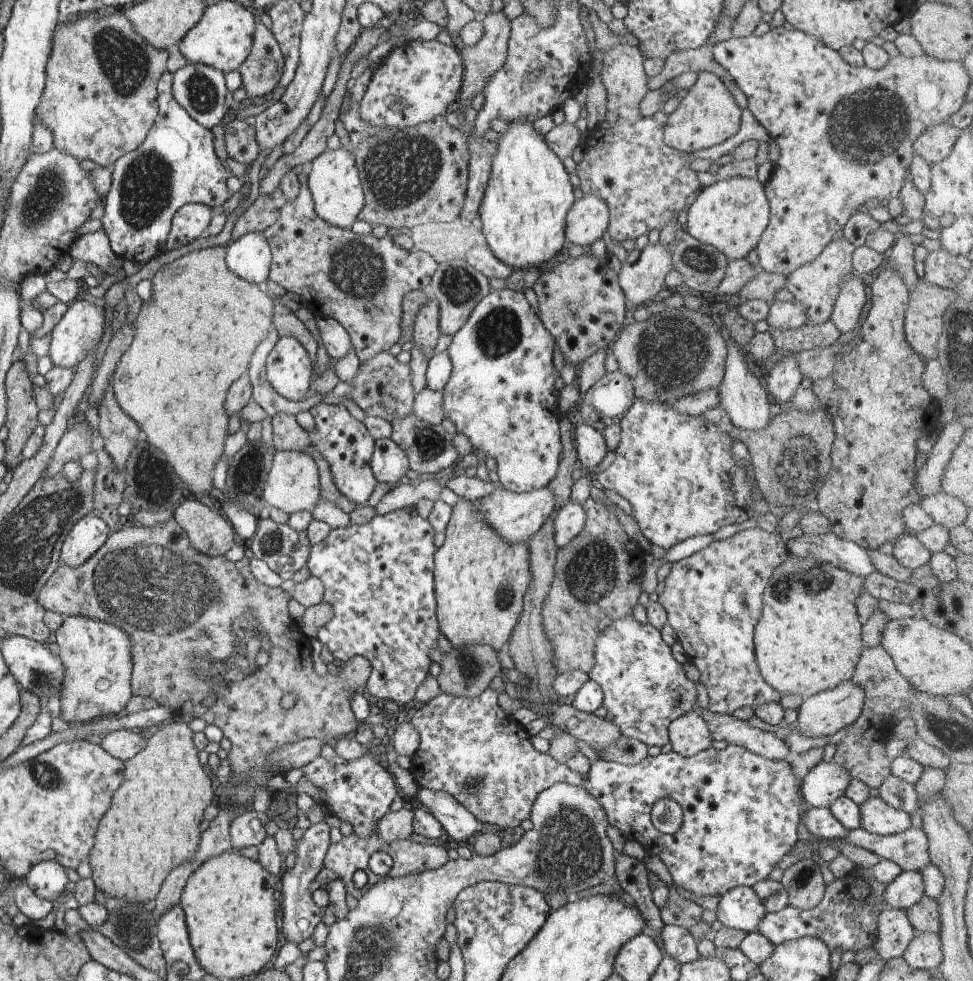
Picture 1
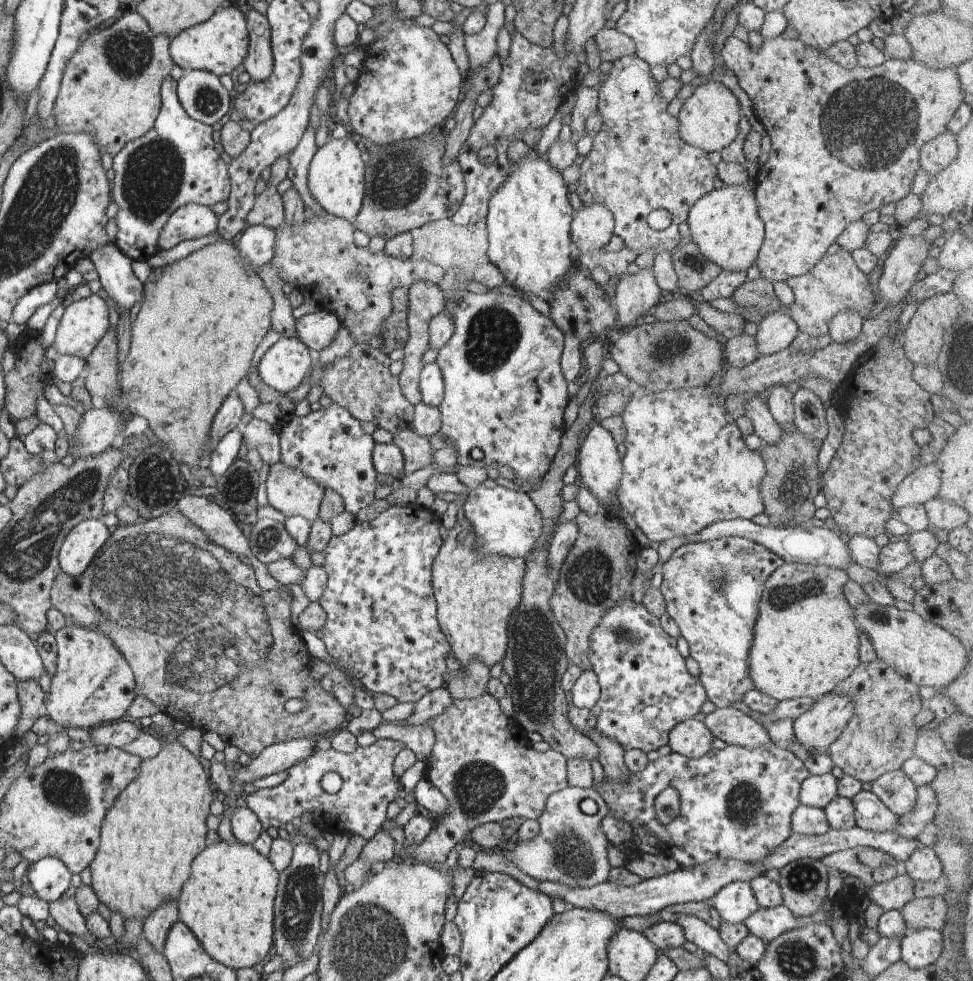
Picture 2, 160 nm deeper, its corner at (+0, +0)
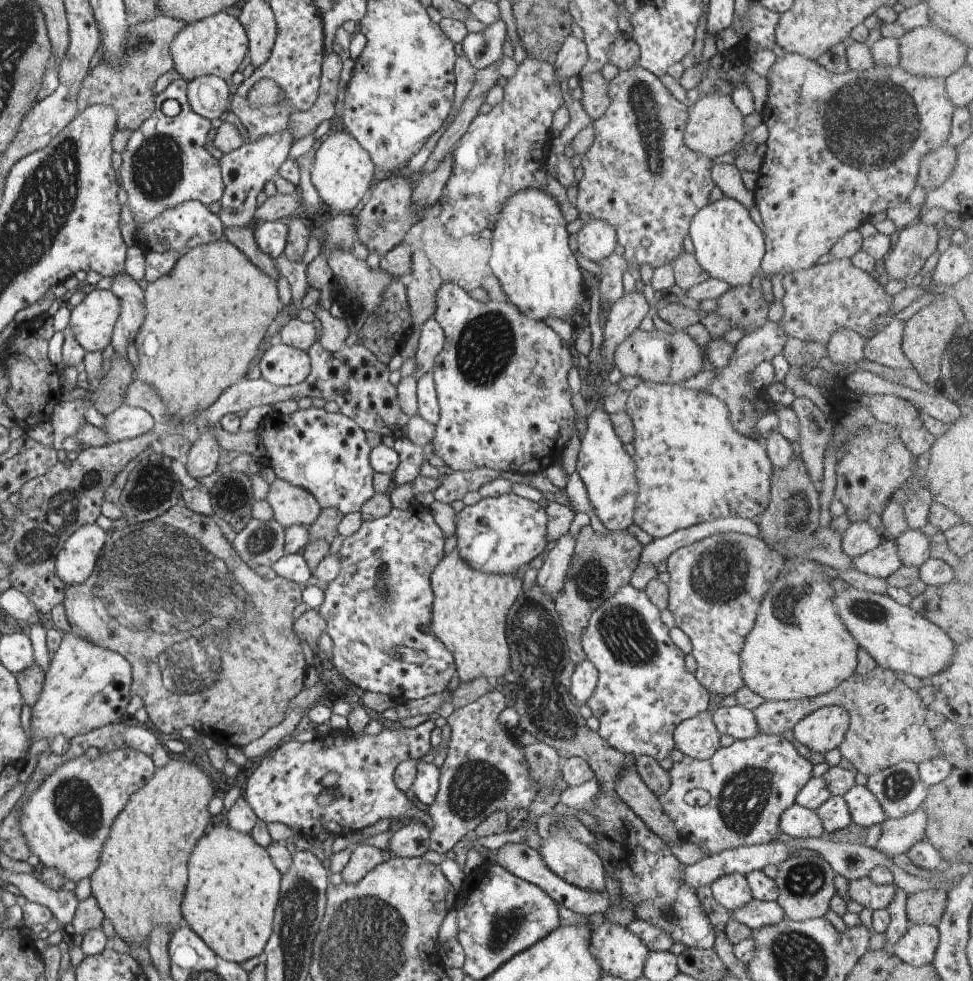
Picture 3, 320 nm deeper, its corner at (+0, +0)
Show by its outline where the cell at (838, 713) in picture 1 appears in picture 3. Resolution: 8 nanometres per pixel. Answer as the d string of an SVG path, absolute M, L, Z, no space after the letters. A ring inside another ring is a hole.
M832 705L805 716L794 726L793 733L796 740L812 753L826 753L838 748L844 740L849 722L849 712L838 705Z

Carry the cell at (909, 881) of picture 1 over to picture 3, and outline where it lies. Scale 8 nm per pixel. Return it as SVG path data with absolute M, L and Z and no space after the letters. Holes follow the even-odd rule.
M868 877L851 880L848 894L851 900L870 910L886 909L898 888L892 885L877 885Z

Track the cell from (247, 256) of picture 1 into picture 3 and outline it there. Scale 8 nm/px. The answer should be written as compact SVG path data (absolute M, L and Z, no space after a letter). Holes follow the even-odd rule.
M286 220L259 222L255 226L258 246L272 258L278 258L283 254L288 235L289 226Z

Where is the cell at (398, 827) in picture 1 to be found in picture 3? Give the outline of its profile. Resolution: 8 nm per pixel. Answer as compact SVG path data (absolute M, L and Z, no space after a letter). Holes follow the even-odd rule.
M368 844L357 846L341 875L344 883L358 884L368 872L388 859L388 853Z

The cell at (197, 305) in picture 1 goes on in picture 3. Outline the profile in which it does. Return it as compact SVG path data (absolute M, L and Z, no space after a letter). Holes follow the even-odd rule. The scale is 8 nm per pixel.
M225 238L214 241L213 243L198 245L186 251L176 261L174 268L168 274L147 284L145 292L148 314L135 340L140 362L138 368L134 371L134 377L142 379L145 383L152 385L157 390L157 393L162 396L163 402L167 405L171 415L175 414L183 417L194 412L196 414L198 411L208 408L208 406L218 400L220 395L224 395L230 388L236 386L238 381L241 381L247 376L247 370L260 350L261 340L264 338L269 324L274 322L276 314L280 312L281 303L280 299L278 299L276 283L275 278L272 278L268 273L259 269L248 258L245 252L242 252L237 246L234 246L234 243L231 243Z

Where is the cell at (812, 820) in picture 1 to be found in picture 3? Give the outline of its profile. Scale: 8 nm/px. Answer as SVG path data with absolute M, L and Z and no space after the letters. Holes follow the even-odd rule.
M796 802L783 812L779 820L779 827L782 832L798 838L826 836L817 812L804 808Z

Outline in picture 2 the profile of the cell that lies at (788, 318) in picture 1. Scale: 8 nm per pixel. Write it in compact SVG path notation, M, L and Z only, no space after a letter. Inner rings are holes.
M778 310L767 314L758 323L754 336L760 356L773 355L788 349L799 331L796 322L791 319L790 312Z

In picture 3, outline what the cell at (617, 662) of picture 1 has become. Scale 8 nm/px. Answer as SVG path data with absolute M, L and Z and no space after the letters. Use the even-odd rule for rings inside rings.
M631 583L622 585L616 592L608 597L608 600L605 600L600 606L592 613L590 617L588 626L583 630L581 636L581 645L587 659L594 664L596 670L598 671L598 680L596 688L592 693L592 696L587 700L586 704L592 710L593 716L598 718L600 722L599 733L604 740L609 742L610 746L613 746L616 750L619 750L621 753L624 753L631 759L637 759L640 755L651 756L655 758L658 762L662 762L664 758L668 758L670 753L675 748L675 742L673 739L674 731L676 727L683 721L696 715L700 714L702 711L706 711L711 702L711 695L708 694L708 691L704 688L703 684L700 684L700 681L693 675L691 672L688 672L688 669L685 667L685 654L682 653L682 650L678 646L674 645L674 642L670 639L668 635L669 626L666 626L661 619L661 611L659 608L656 608L655 604L652 604L652 601L648 598L646 591L636 589L632 586Z

